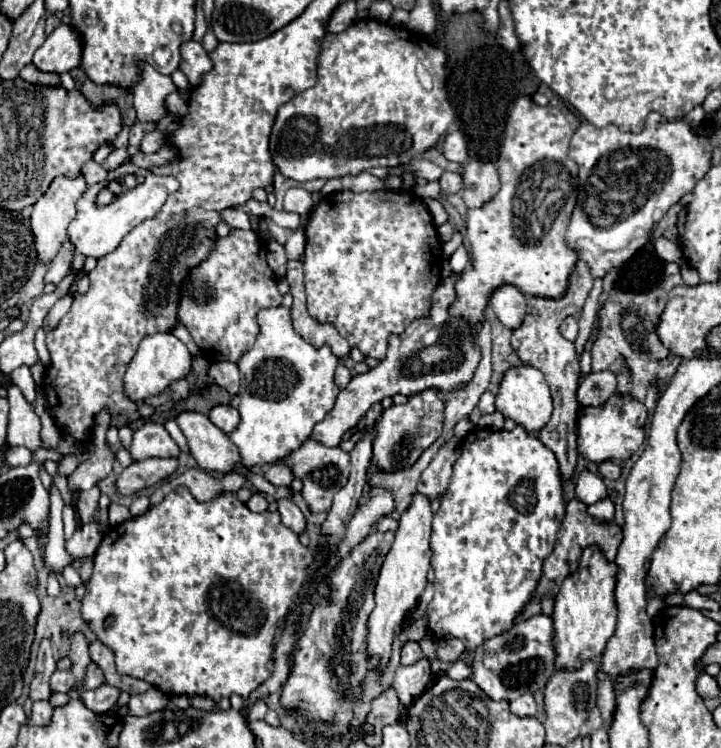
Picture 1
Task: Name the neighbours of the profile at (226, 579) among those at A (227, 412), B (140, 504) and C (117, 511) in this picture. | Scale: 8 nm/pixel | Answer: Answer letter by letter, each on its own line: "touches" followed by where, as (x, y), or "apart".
A: apart
B: touches (141, 514)
C: touches (121, 523)

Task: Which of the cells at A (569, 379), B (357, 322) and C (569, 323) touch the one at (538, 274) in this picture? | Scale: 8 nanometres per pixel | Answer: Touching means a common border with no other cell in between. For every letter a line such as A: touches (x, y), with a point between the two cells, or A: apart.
A: touches (565, 289)
B: touches (442, 268)
C: apart

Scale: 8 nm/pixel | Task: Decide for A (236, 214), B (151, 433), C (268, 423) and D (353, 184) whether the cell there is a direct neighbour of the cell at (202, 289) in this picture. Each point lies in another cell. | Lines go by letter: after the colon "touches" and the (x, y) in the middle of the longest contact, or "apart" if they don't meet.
A: touches (241, 228)
B: apart
C: touches (259, 328)
D: apart

